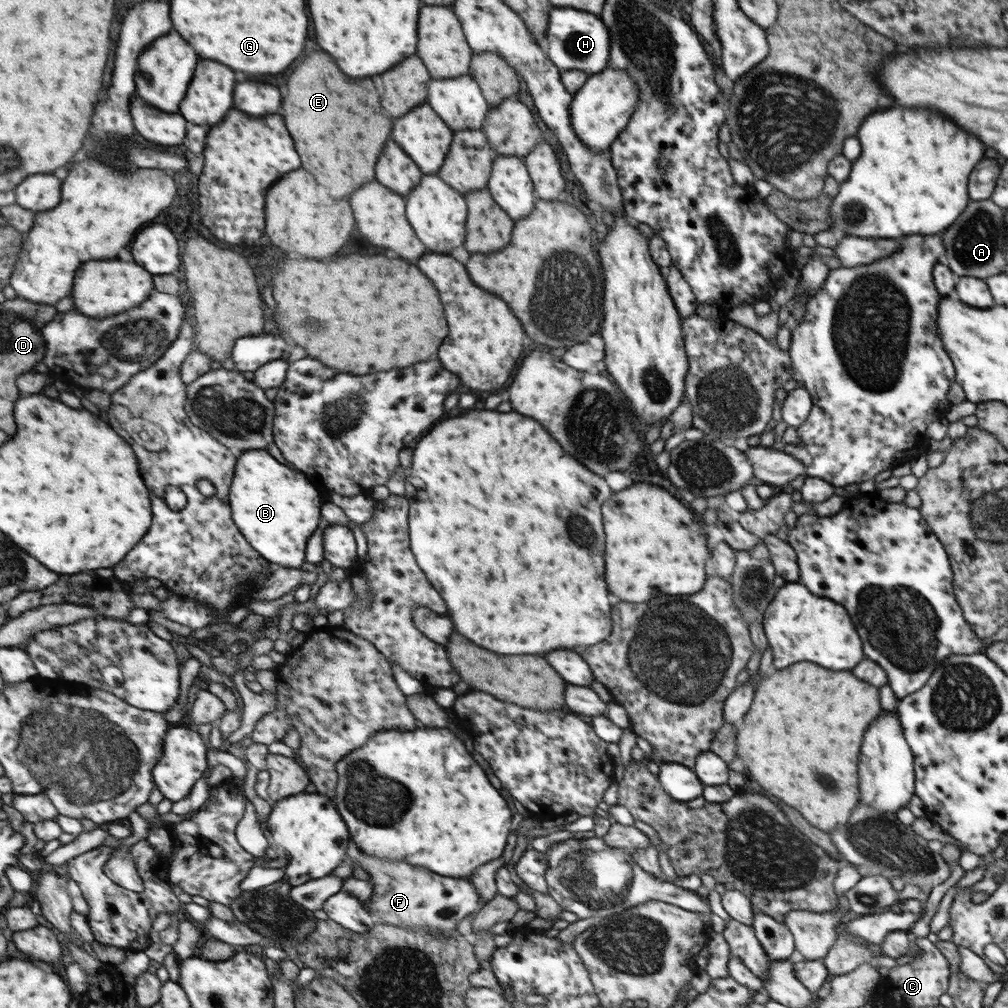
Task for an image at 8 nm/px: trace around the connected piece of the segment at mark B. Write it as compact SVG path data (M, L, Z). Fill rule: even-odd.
M268 449L248 450L238 458L231 498L237 526L270 563L300 569L307 560L307 542L321 522L324 494L319 494L307 475L275 460Z

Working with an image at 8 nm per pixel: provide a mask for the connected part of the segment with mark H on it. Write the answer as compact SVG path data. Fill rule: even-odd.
M554 6L551 16L548 17L548 30L544 33L544 37L547 40L547 58L553 58L553 64L558 69L580 70L592 75L608 67L611 35L604 21L593 14Z

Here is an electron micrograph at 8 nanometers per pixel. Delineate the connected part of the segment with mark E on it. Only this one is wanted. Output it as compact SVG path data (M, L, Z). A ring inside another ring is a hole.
M315 52L311 54L289 78L289 94L285 96L285 120L289 122L289 130L297 142L297 150L303 158L303 166L317 176L317 180L327 186L333 194L333 198L343 198L353 194L353 190L373 178L373 166L377 156L381 154L381 148L391 132L391 122L383 114L379 106L379 94L369 78L351 78L327 52ZM341 160L347 160L349 166L341 170Z

